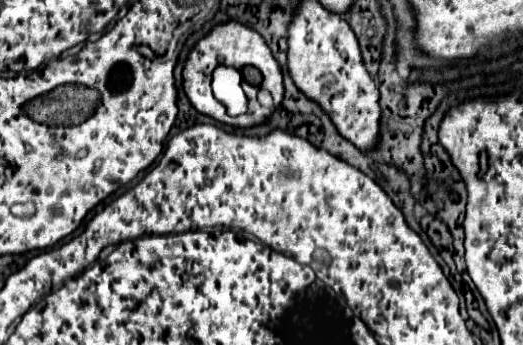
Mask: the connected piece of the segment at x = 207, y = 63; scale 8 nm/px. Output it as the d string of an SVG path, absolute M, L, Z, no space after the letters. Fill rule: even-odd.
M225 22L225 24L219 24L215 26L205 38L201 38L197 42L197 46L191 50L189 58L187 58L187 64L183 68L183 90L187 94L187 98L191 100L191 104L201 112L201 114L207 114L211 116L213 120L221 122L221 124L229 124L229 126L235 126L235 128L253 128L253 126L261 126L267 122L267 118L275 112L275 108L281 104L281 100L284 97L284 85L282 71L277 64L277 60L273 58L271 50L265 40L261 38L259 32L255 32L253 28L247 28L239 22ZM217 64L225 64L225 66L235 66L235 68L245 68L245 66L255 66L259 69L263 76L262 87L268 90L273 98L273 108L263 108L259 102L257 102L257 88L253 88L251 84L243 82L243 90L247 94L247 100L249 100L249 114L243 114L243 116L237 116L237 118L231 118L225 110L225 106L221 102L215 100L213 96L213 90L211 90L211 74L215 70Z

